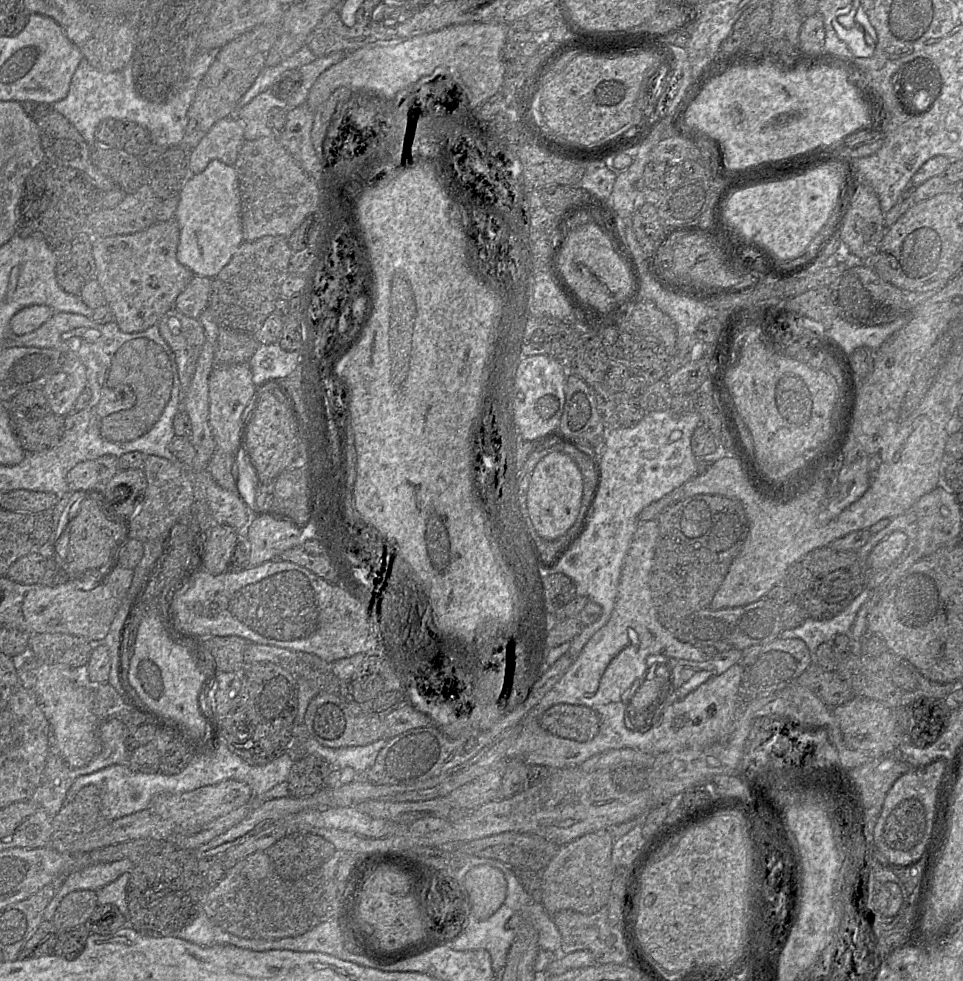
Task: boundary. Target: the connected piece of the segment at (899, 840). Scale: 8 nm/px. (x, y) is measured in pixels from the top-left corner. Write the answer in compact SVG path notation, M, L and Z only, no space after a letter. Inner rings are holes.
M907 799L896 806L884 826L884 839L895 850L907 852L923 838L926 812L917 799Z

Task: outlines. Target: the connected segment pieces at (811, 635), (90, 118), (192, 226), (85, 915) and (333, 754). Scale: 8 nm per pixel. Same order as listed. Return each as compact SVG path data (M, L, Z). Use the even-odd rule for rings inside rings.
M864 589L842 612L827 620L807 618L800 626L784 629L779 637L798 638L805 642L814 656L818 646L837 635L849 634L860 608L871 598L873 589Z
M198 50L183 85L161 103L147 101L138 96L134 89L131 61L120 71L103 73L93 68L83 57L73 74L67 96L52 104L52 109L66 117L88 145L96 141L94 134L97 126L110 118L128 120L143 126L151 134L152 143L163 148L182 145L189 108L218 50Z
M212 160L204 171L190 175L179 193L175 219L180 228L178 261L195 275L214 278L244 242L240 184L235 167Z
M73 891L63 898L51 921L58 931L71 931L79 926L85 926L97 906L96 891Z
M311 736L304 743L305 754L324 759L333 770L353 768L358 774L365 773L375 762L379 752L387 744L386 739L379 739L371 744L359 747L330 748L321 745Z

